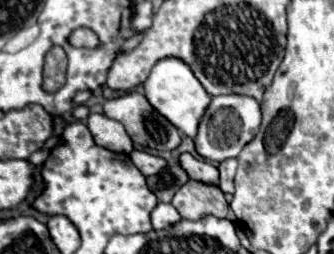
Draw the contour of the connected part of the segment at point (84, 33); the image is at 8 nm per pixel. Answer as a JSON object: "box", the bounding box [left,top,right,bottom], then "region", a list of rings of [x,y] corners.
{"box":[69,28,99,48],"region":[[[79,28],[75,30],[71,34],[69,42],[75,47],[97,48],[99,45],[97,35],[88,28]]]}

